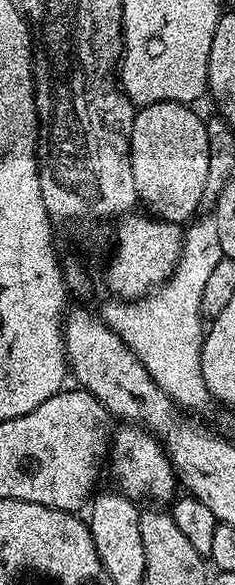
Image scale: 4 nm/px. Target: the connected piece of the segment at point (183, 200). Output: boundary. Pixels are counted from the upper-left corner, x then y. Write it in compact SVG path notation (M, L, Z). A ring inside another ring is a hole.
M152 102L136 113L133 124L131 163L135 193L138 201L142 205L144 202L154 217L165 222L187 224L196 217L195 210L200 209L201 196L205 192L205 176L209 176L209 140L205 136L207 123L191 110L194 109L182 102Z

